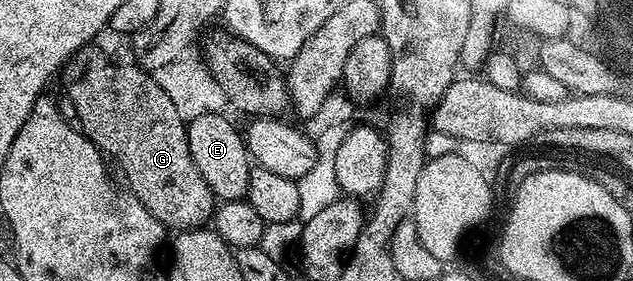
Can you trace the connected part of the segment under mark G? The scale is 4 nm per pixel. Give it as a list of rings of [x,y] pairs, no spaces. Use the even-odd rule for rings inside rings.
[[[81,49],[74,61],[84,65],[68,89],[81,131],[90,136],[105,156],[115,159],[122,169],[129,191],[167,230],[174,229],[179,233],[205,226],[215,212],[215,195],[190,156],[186,122],[180,117],[169,95],[154,81],[151,72],[142,70],[136,64],[125,68],[112,67],[106,65],[94,51]]]

